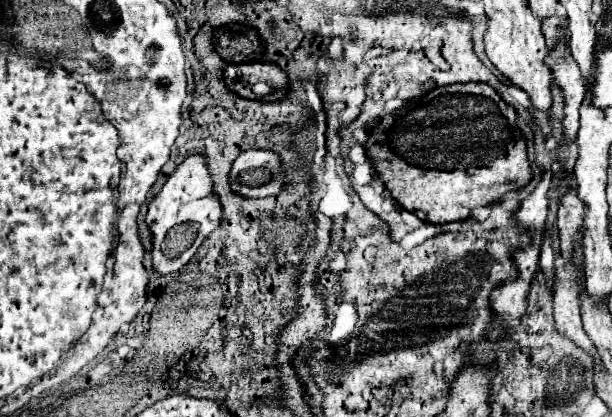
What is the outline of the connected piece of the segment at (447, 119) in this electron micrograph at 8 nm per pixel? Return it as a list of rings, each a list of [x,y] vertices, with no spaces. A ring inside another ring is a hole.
[[[486,83],[436,87],[428,95],[398,109],[394,115],[384,117],[382,123],[370,131],[366,155],[372,159],[372,167],[384,181],[388,193],[406,211],[434,225],[464,221],[472,217],[474,209],[494,205],[506,193],[518,191],[532,181],[526,137],[516,127],[516,121],[516,109]]]

